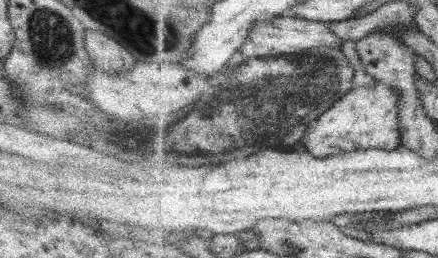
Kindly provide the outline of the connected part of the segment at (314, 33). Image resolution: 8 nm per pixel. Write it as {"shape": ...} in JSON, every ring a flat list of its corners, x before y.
{"shape":[[282,16,266,22,259,22,255,24,254,30,250,33,248,40,239,48,239,52,245,58,254,58,283,57,292,54,292,52,302,52,304,49,318,47,336,47,339,49,343,40,339,40,334,33,330,32,327,24,328,22,314,22,299,16]]}

